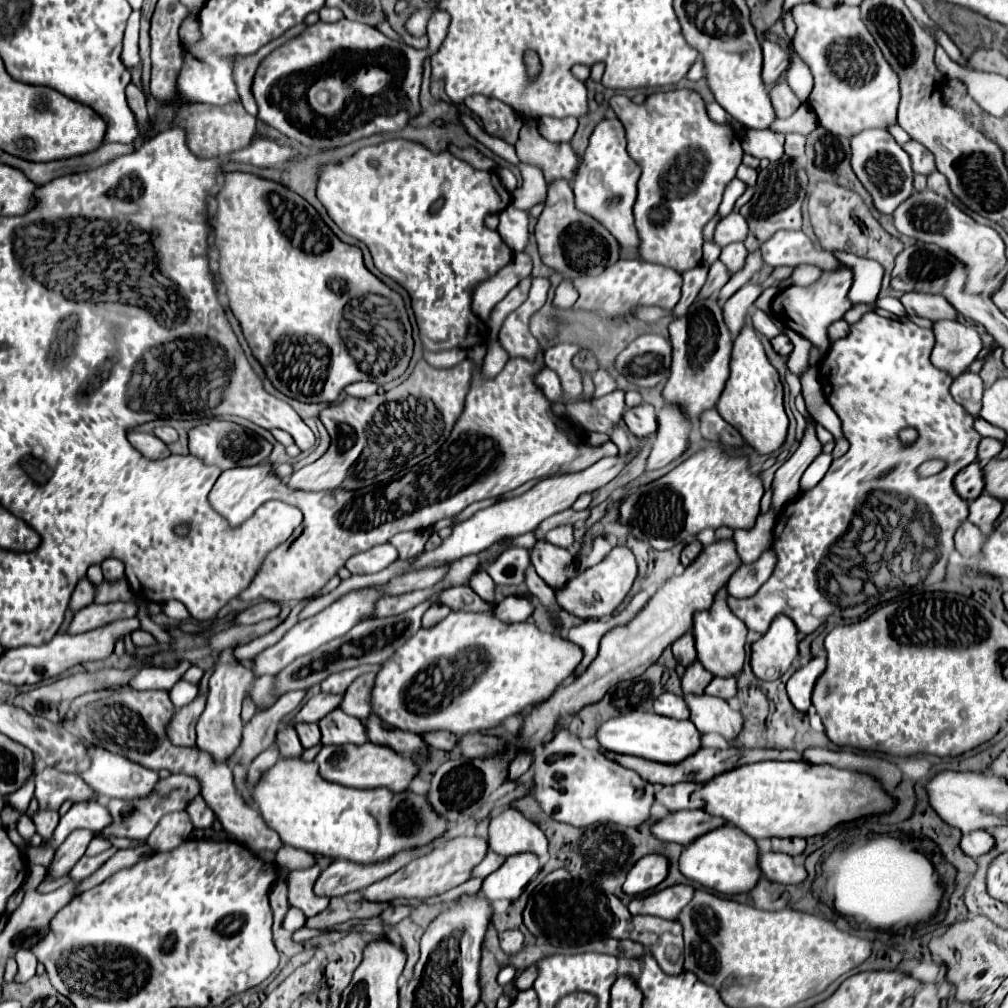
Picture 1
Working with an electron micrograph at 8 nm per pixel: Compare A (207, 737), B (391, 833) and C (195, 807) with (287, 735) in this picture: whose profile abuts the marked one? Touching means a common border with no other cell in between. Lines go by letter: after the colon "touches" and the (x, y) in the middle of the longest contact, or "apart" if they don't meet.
A: apart
B: touches (291, 757)
C: apart

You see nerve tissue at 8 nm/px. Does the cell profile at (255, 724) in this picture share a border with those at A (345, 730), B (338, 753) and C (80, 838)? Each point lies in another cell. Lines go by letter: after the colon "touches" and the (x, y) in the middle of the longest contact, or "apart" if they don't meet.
A: apart
B: apart
C: apart

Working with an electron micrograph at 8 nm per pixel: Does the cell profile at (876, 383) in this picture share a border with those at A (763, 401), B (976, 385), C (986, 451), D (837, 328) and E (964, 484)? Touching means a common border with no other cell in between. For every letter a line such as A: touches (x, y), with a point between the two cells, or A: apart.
A: apart
B: touches (958, 403)
C: touches (977, 448)
D: touches (844, 336)
E: touches (953, 483)

